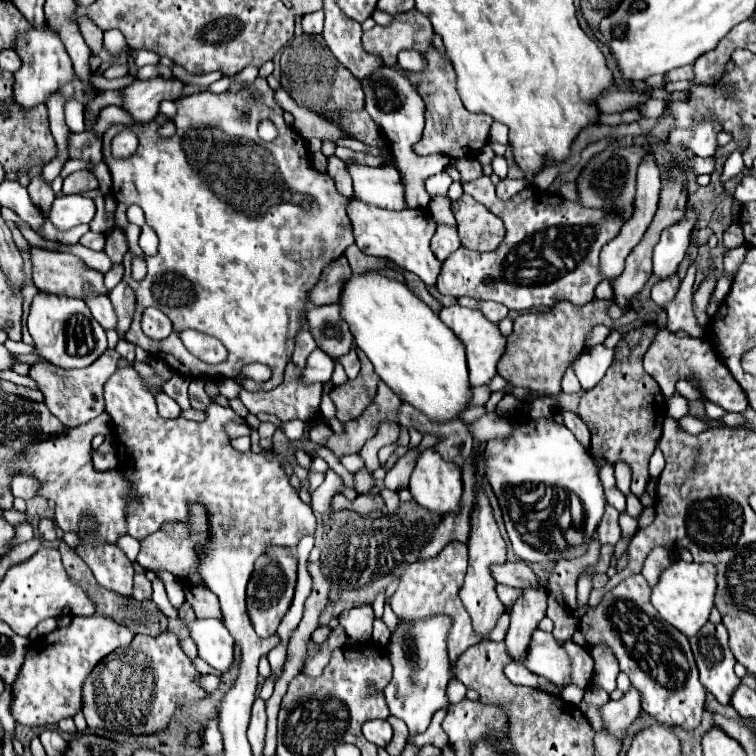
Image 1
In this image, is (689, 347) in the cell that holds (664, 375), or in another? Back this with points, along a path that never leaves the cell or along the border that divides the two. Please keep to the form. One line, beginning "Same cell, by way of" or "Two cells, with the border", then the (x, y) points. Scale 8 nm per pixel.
Same cell, by way of (678, 360)

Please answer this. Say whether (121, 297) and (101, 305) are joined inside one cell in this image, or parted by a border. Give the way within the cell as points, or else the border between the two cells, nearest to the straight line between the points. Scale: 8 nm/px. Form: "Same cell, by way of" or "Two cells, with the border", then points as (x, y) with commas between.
Two cells, with the border (108, 296), (111, 299), (111, 302), (113, 303), (114, 311), (116, 312), (118, 318), (116, 330)

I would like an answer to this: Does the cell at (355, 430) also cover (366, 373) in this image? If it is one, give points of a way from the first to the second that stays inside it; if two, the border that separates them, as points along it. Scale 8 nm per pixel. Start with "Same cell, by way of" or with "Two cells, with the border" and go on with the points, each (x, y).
Two cells, with the border (343, 423), (356, 420), (363, 414), (367, 406), (375, 399), (380, 381)

